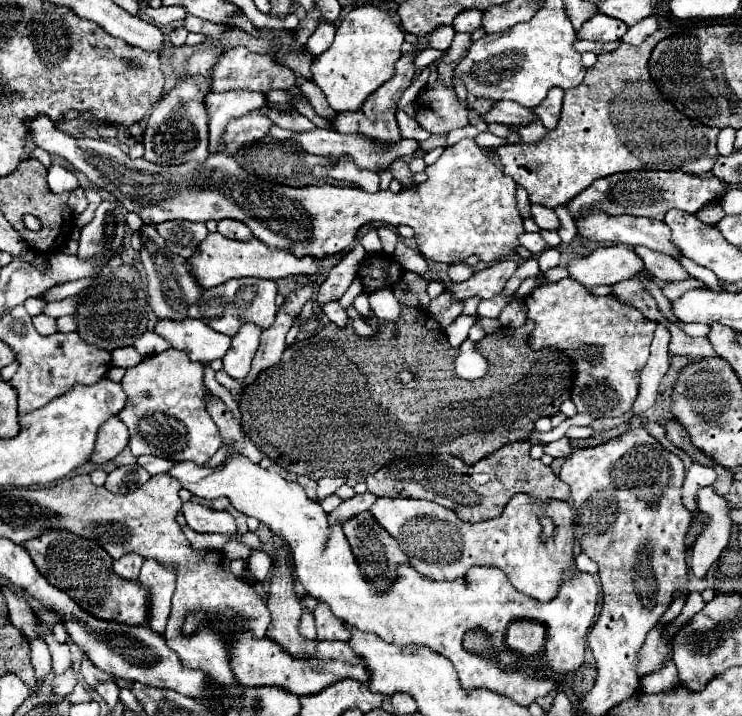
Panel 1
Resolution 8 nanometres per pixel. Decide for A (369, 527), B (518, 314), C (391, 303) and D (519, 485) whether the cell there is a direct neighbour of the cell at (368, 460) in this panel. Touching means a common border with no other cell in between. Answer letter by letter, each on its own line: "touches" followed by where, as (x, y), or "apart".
A: apart
B: touches (515, 326)
C: touches (395, 320)
D: touches (448, 454)

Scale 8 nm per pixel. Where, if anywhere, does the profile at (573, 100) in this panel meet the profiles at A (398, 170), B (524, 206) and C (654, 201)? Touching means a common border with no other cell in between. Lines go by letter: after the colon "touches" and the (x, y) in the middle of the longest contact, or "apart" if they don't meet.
A: apart
B: touches (526, 192)
C: touches (667, 169)

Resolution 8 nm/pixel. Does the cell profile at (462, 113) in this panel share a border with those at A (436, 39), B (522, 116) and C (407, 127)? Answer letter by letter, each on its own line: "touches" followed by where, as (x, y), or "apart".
A: apart
B: touches (491, 110)
C: touches (421, 126)

